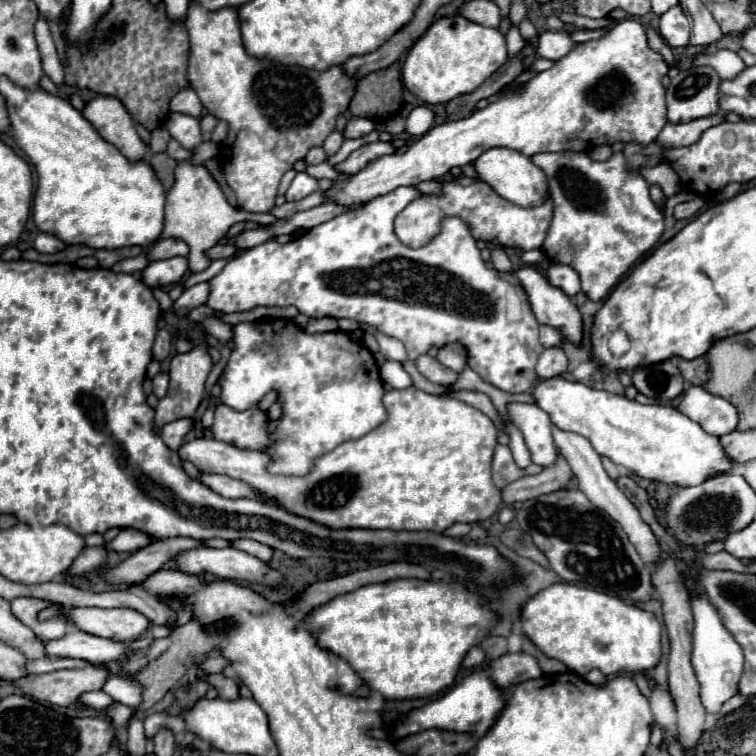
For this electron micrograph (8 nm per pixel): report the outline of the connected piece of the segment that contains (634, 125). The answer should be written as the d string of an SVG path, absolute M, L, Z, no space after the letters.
M627 18L627 20L615 22L611 28L607 28L607 34L603 38L579 44L567 56L557 60L553 68L531 78L523 90L509 96L501 96L485 110L473 112L473 116L469 118L431 128L403 154L395 152L391 156L377 158L367 168L349 176L347 180L335 180L333 188L329 188L325 194L327 198L339 204L363 204L373 200L375 196L395 190L397 186L411 186L425 180L437 180L455 166L465 166L475 162L485 150L491 150L491 148L511 148L525 156L533 156L537 152L561 152L561 150L587 152L593 146L603 146L603 144L611 146L615 142L631 142L631 140L639 144L649 144L659 136L659 132L667 124L665 88L661 84L661 78L667 72L669 72L669 66L657 52L653 52L647 46L645 30L637 20Z

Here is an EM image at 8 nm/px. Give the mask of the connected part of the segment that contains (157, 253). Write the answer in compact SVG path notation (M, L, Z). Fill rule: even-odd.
M169 238L169 240L157 240L145 254L147 254L149 262L155 262L155 260L173 258L173 256L187 256L189 248L187 248L187 244L183 240Z

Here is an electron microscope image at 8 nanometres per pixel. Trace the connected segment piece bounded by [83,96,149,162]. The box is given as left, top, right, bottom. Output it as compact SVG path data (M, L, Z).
M97 96L85 104L83 116L97 128L97 132L113 144L129 162L141 162L149 148L135 132L133 120L125 106L113 96Z

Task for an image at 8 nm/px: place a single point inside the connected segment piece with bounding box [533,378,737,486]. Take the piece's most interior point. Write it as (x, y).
(655, 442)

